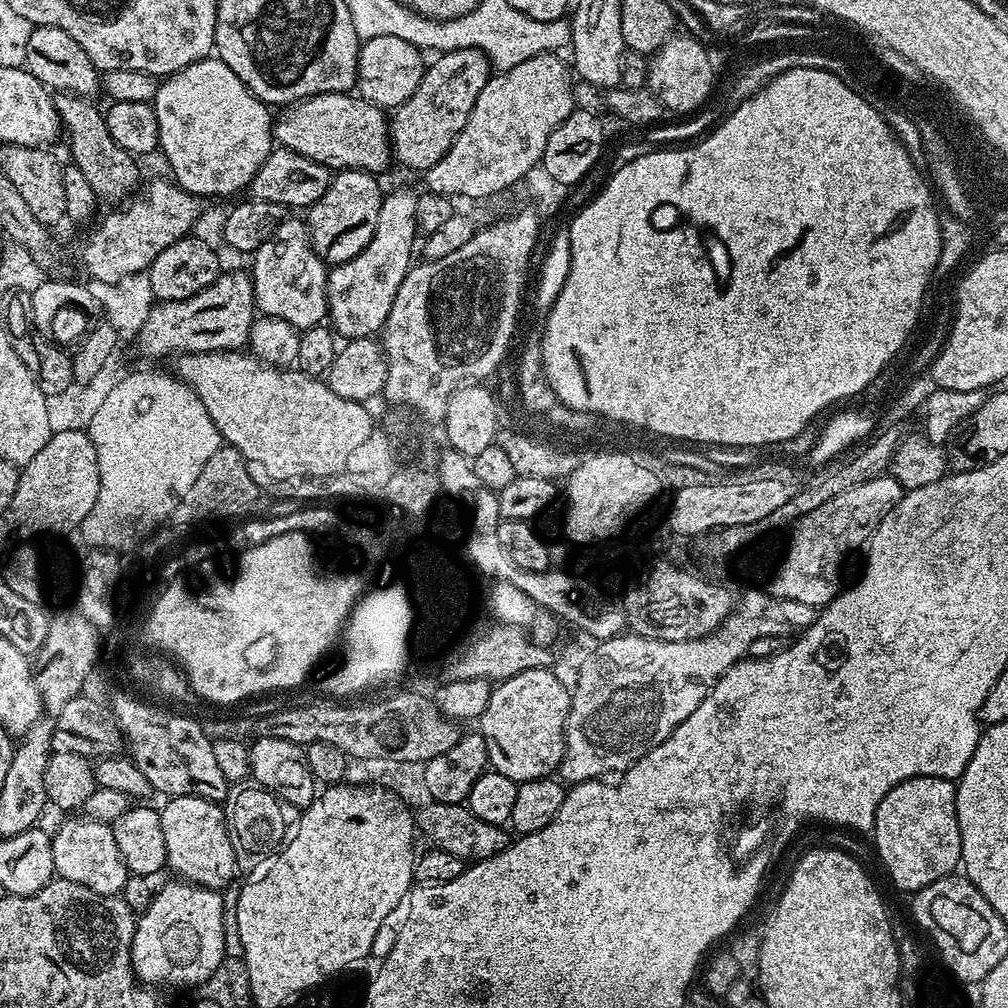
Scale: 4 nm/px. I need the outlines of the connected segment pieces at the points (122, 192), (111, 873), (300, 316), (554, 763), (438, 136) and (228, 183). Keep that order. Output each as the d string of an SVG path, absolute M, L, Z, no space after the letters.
M60 94L55 97L56 109L60 115L63 131L68 136L68 152L72 155L71 163L82 175L86 182L96 191L97 197L104 200L120 200L131 197L141 187L140 168L137 157L131 156L114 138L110 138L110 130L106 130L104 112L92 105L91 99L83 96Z
M68 818L64 825L52 836L52 853L56 876L62 880L78 882L86 890L99 896L120 896L130 875L128 868L118 854L111 827L99 824L97 820Z
M286 218L282 221L278 230L274 230L274 234L270 234L270 238L258 246L251 260L252 289L259 315L280 318L297 330L325 323L328 314L329 269L312 249L312 239L303 219Z
M551 667L522 670L522 674L514 674L514 678L501 680L492 688L486 710L478 719L478 731L486 738L491 771L523 782L541 780L544 776L552 776L559 769L564 757L564 727L572 694L569 685L564 685L552 671Z
M477 48L442 52L435 59L425 67L418 90L390 116L392 155L395 163L408 172L427 173L448 153L456 135L466 126L470 110L474 110L474 102L478 102L478 94L482 94L482 86L486 86L490 75L488 58Z
M218 58L199 60L159 81L154 107L158 116L159 151L172 167L171 179L197 198L232 196L251 185L254 174L274 147L274 116L269 105L259 100Z

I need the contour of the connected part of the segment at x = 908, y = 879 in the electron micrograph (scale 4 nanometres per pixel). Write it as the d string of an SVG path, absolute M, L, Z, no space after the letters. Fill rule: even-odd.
M919 776L894 786L894 790L878 802L875 836L876 852L889 878L907 894L921 892L930 882L953 875L962 864L956 784L933 776Z

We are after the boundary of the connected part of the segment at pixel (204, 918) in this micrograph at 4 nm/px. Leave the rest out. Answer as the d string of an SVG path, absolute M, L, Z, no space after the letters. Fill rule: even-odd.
M179 878L173 879L173 884L168 884L164 889L157 891L152 897L150 906L144 912L139 913L134 930L134 942L132 943L132 970L136 974L136 979L144 986L160 986L156 984L169 984L172 988L188 988L191 984L207 985L211 976L218 969L220 963L226 957L224 950L224 900L219 891L215 888L203 888L197 884L189 884Z

